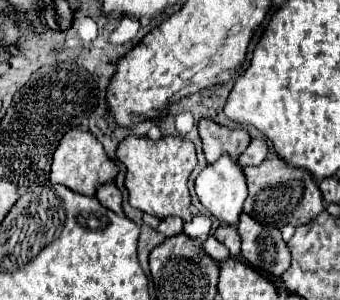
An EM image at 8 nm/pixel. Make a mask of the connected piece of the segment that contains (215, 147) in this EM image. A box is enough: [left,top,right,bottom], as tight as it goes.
[199,119,251,165]

